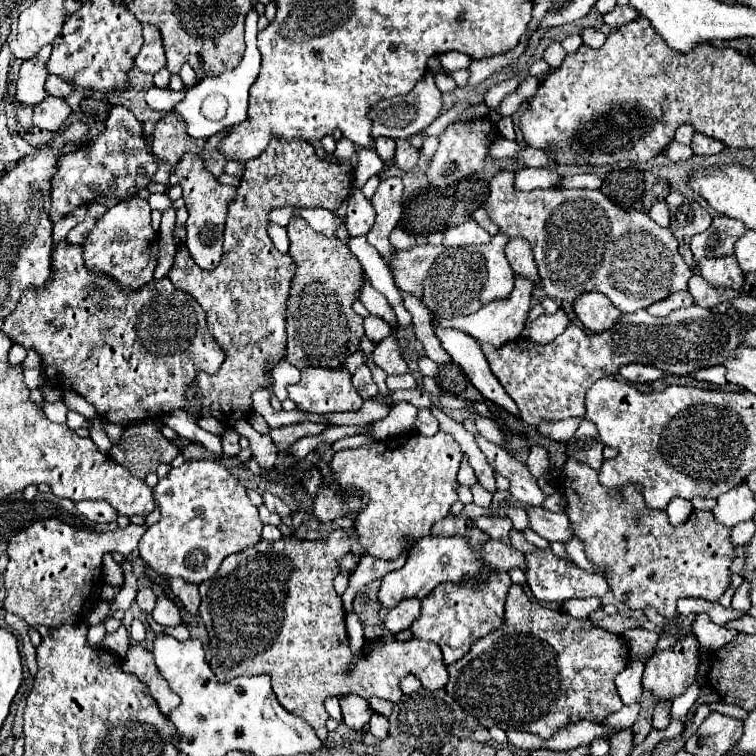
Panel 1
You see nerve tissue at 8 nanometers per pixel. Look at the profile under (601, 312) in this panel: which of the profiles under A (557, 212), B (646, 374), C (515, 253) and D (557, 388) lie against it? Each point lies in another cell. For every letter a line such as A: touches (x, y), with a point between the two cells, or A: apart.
A: touches (602, 294)
B: apart
C: apart
D: touches (608, 327)

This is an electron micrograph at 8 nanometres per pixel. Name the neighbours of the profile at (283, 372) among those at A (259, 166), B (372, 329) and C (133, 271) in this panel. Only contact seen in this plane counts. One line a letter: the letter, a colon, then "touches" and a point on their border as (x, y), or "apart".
A: touches (277, 364)
B: apart
C: apart

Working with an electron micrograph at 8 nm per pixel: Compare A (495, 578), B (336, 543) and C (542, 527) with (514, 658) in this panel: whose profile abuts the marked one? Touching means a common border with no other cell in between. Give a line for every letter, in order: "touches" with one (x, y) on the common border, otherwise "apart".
A: touches (489, 632)
B: touches (448, 676)
C: apart

